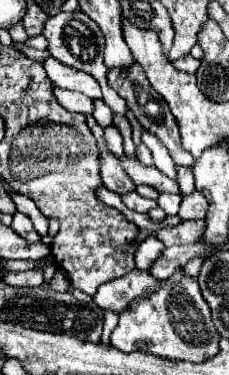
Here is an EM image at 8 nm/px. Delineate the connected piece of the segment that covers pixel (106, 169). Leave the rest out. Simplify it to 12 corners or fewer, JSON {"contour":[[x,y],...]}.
{"contour":[[94,117],[88,127],[100,153],[100,177],[114,193],[134,191],[134,183],[114,157],[110,157],[102,127]]}

